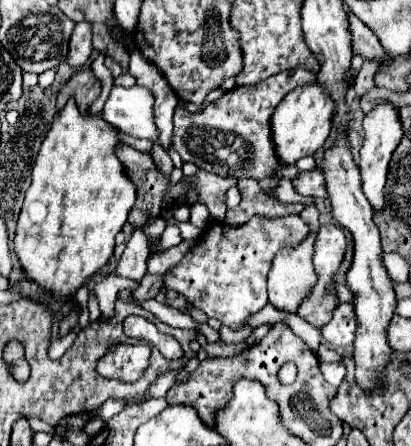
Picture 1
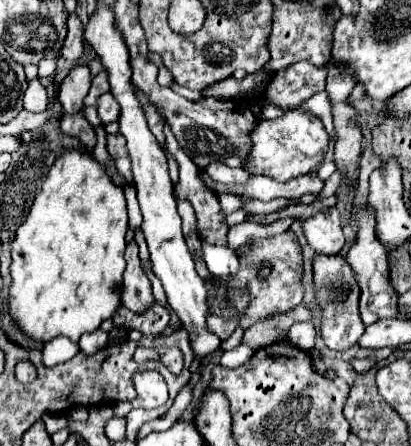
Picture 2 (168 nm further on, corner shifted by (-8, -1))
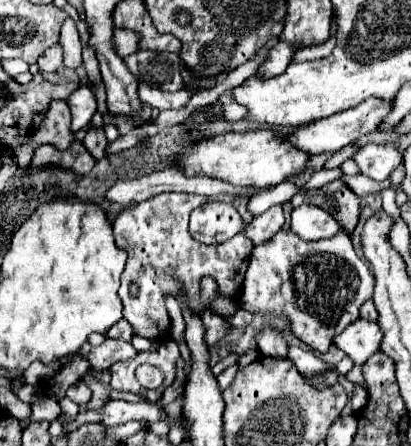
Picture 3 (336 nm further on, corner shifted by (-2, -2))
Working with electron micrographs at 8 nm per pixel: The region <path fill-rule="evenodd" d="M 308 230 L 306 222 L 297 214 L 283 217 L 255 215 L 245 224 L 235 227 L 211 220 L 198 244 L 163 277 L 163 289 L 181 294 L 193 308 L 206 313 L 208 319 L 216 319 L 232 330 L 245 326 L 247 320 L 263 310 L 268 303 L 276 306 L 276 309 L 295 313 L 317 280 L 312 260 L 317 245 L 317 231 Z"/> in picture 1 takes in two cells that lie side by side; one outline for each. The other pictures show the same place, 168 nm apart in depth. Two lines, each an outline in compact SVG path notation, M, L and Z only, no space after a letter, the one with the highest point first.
M297 214L283 217L255 215L251 216L245 224L235 227L211 220L204 234L200 236L198 244L183 256L180 264L171 268L171 271L163 277L163 289L174 290L181 294L193 308L206 313L208 319L216 319L221 325L238 330L269 303L267 277L273 258L283 247L298 245L306 237L308 230L306 222Z
M310 230L298 245L283 247L273 258L271 268L268 271L267 291L269 304L276 306L276 309L295 313L303 298L311 293L311 288L314 287L317 280L312 260L316 245L317 231Z

